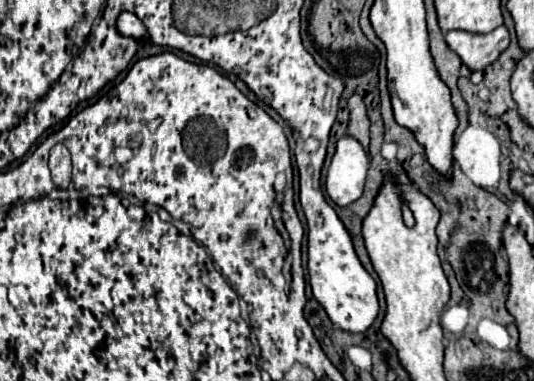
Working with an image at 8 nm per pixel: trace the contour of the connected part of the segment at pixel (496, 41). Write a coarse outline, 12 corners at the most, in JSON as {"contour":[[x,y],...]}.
{"contour":[[505,26],[489,34],[445,36],[469,70],[491,66],[511,42]]}

